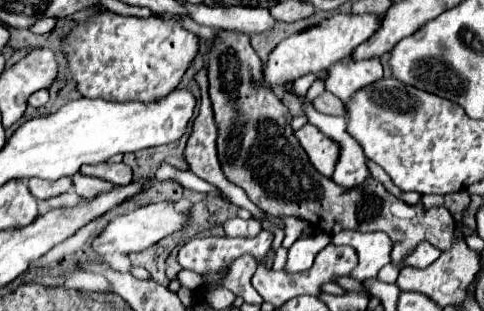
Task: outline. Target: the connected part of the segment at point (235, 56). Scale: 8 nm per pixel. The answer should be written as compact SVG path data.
M230 31L216 33L210 49L208 79L210 79L210 101L214 109L214 119L218 125L218 159L222 163L222 169L226 177L238 187L242 187L250 197L250 201L256 203L262 211L266 211L268 215L300 217L308 221L312 227L322 229L328 235L340 233L344 229L384 231L394 241L394 249L392 249L394 265L400 265L422 241L432 243L440 251L452 249L456 241L456 221L448 209L436 207L432 211L426 211L421 202L416 205L407 204L401 199L396 199L392 193L388 193L384 185L374 181L372 177L356 189L344 189L344 187L338 187L332 179L322 177L314 169L314 165L310 165L306 151L298 145L298 139L294 137L294 129L290 125L290 113L286 105L270 89L260 85L262 61L252 49L248 33L230 33Z

